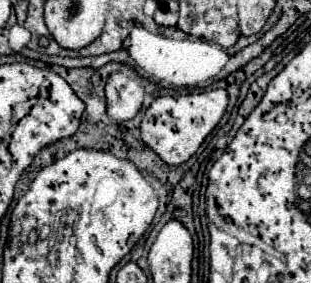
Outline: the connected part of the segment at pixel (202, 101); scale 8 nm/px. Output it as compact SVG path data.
M215 89L207 93L191 93L177 97L157 97L141 121L141 139L151 147L167 165L185 163L205 141L205 137L217 127L227 107L227 91Z

